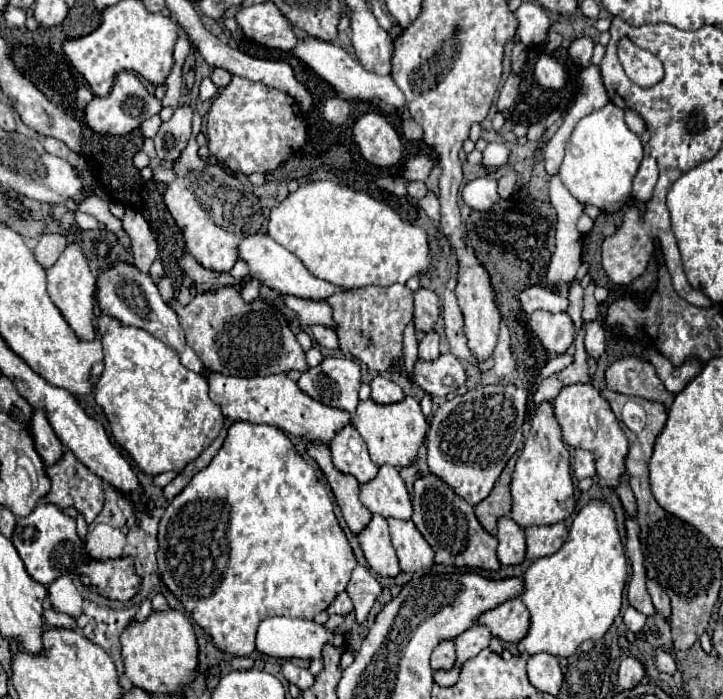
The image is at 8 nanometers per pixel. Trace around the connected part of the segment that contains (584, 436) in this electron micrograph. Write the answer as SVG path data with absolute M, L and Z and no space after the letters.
M572 384L560 390L554 398L554 414L562 428L562 438L572 448L584 448L596 456L596 472L602 486L618 486L624 474L624 456L628 454L628 440L610 410L610 404L602 398L600 390L592 384Z

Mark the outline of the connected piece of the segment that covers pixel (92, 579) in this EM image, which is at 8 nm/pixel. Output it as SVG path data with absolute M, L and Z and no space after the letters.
M40 502L26 518L18 520L12 542L28 574L44 586L48 586L62 574L76 574L84 586L92 586L96 594L118 602L128 602L142 588L142 580L136 574L132 556L122 556L112 560L90 558L84 540L80 540L80 536L76 534L76 520L62 514L62 510L56 504Z

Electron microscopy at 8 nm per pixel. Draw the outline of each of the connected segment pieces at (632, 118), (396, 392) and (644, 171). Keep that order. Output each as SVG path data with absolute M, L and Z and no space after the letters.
M626 110L626 124L628 124L628 128L630 128L634 134L638 134L638 136L646 130L644 120L642 120L636 112L632 112L632 110Z
M376 376L370 382L370 386L372 386L372 400L376 400L378 404L392 404L404 400L402 388L384 376Z
M644 156L636 176L634 176L634 186L632 186L632 196L640 202L648 202L652 198L654 186L658 180L658 166L652 156Z

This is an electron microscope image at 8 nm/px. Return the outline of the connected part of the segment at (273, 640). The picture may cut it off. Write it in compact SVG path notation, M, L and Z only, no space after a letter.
M284 616L266 618L260 622L258 634L256 634L256 650L260 650L262 654L268 654L268 656L274 656L274 658L314 660L314 658L322 656L322 650L328 644L334 648L346 648L348 646L344 634L338 634L334 630L328 630L322 624L316 624L312 620L302 620L302 618L284 618Z

